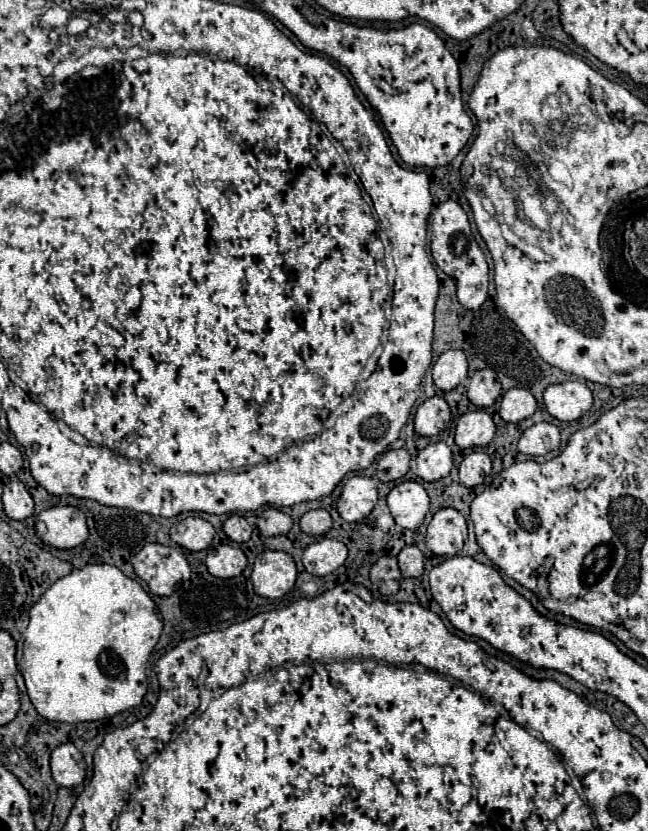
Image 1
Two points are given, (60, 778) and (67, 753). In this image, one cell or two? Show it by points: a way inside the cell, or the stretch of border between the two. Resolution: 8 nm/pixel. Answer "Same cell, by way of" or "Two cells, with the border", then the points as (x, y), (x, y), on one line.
Same cell, by way of (56, 775)

